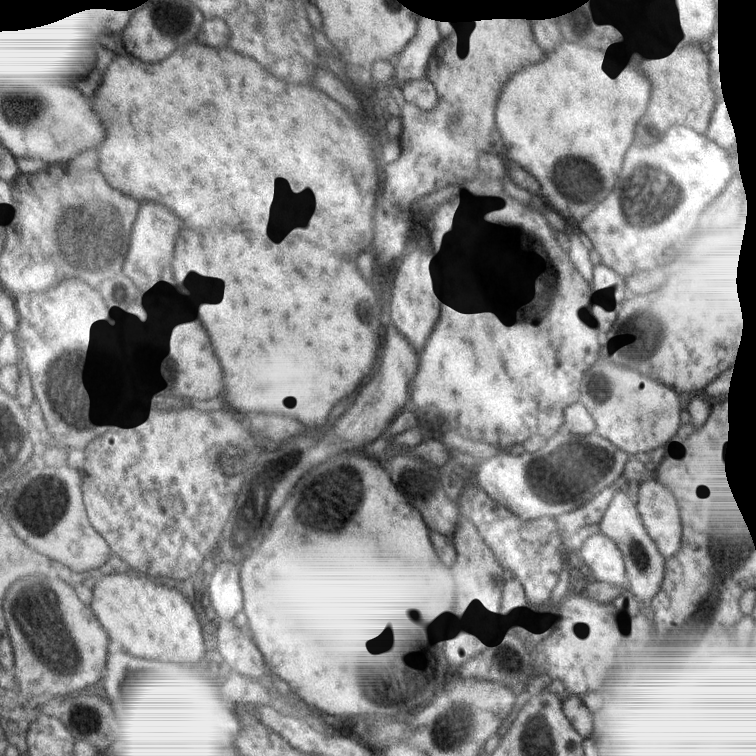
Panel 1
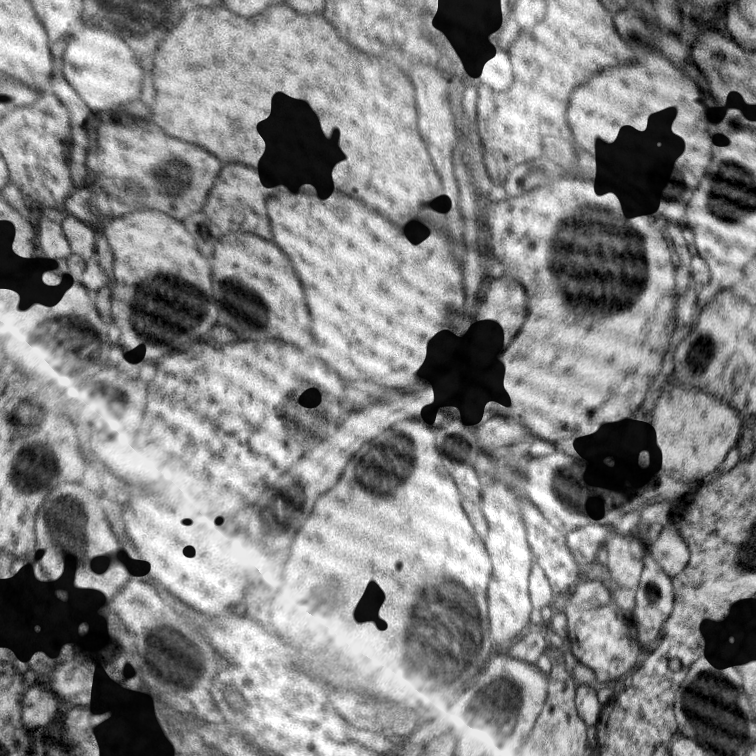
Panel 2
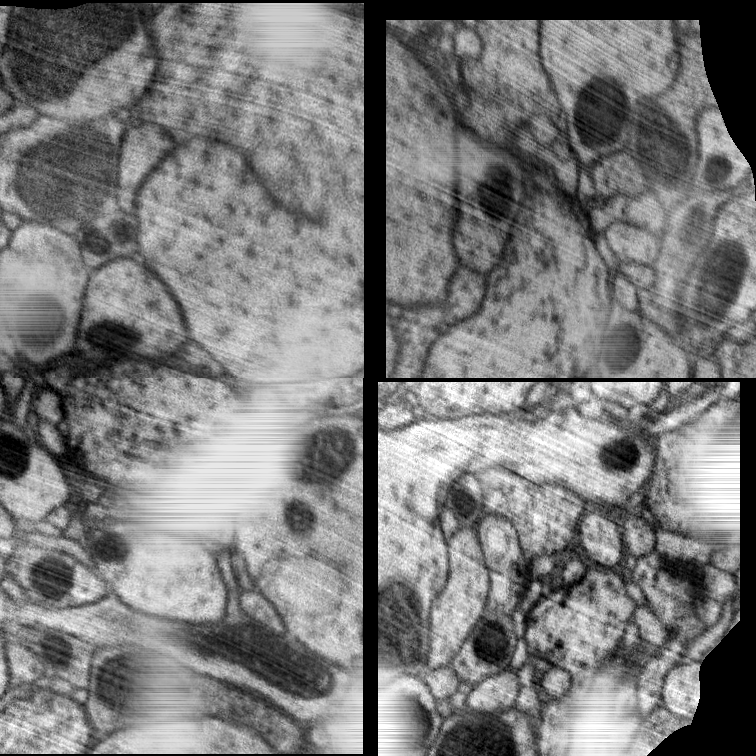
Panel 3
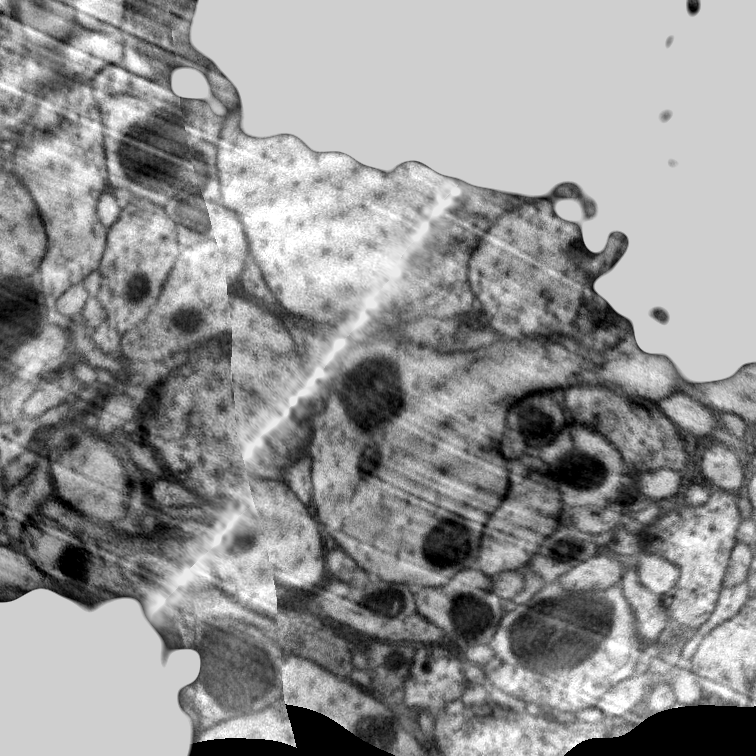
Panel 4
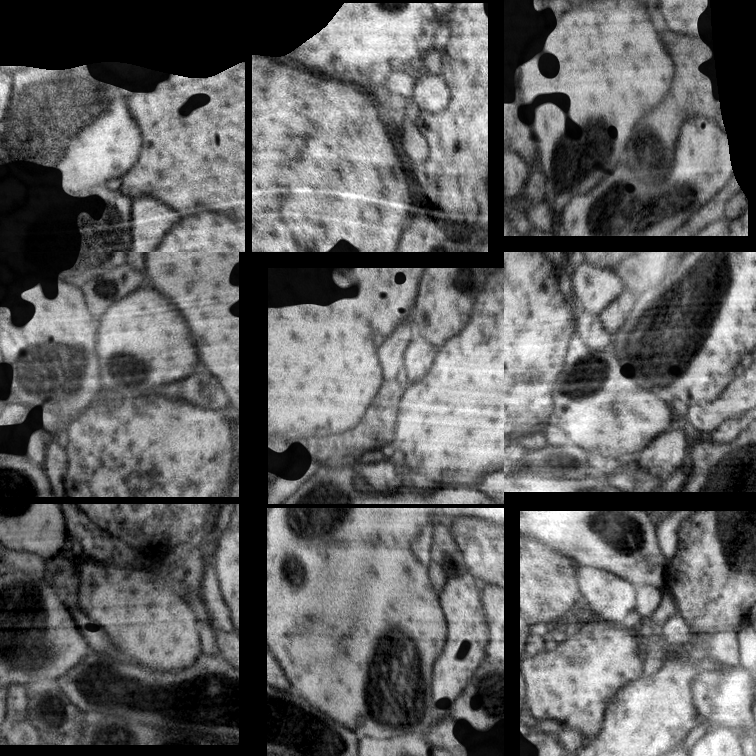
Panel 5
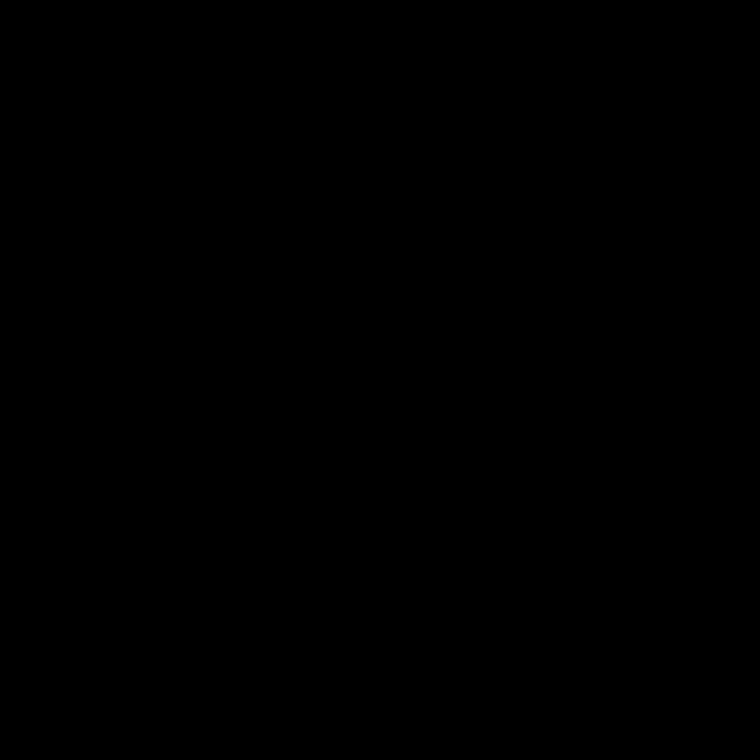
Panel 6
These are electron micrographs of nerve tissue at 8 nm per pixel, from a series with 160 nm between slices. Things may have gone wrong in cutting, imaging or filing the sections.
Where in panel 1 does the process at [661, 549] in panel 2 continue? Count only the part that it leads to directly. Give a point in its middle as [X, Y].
[658, 508]

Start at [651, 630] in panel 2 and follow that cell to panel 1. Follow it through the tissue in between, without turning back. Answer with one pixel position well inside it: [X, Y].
[645, 565]

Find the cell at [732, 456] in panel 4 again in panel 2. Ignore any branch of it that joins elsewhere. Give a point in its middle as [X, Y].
[626, 553]

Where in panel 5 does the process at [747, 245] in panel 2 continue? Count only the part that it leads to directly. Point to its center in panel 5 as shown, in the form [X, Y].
[618, 212]

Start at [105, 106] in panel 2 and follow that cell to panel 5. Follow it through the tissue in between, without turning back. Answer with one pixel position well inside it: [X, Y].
[68, 131]

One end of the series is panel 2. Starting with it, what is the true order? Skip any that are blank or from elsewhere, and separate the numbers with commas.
2, 1, 5, 3, 4

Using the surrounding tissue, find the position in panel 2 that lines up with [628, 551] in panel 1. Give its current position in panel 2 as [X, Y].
[645, 563]

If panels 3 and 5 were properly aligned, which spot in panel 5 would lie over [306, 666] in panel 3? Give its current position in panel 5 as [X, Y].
[316, 729]

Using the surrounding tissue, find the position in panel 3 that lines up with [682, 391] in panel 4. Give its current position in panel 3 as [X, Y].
[587, 470]

